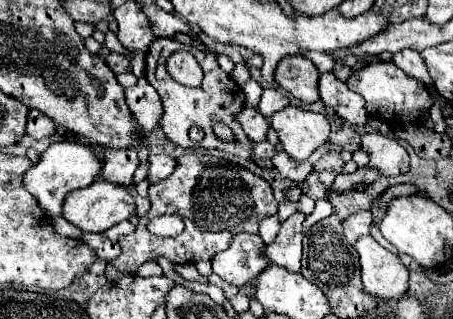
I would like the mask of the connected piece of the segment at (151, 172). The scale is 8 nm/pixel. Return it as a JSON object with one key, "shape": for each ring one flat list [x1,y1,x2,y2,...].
{"shape":[[149,155,147,159,147,181,149,183,157,183,165,177,171,175,171,171,175,169,175,159,169,155]]}

